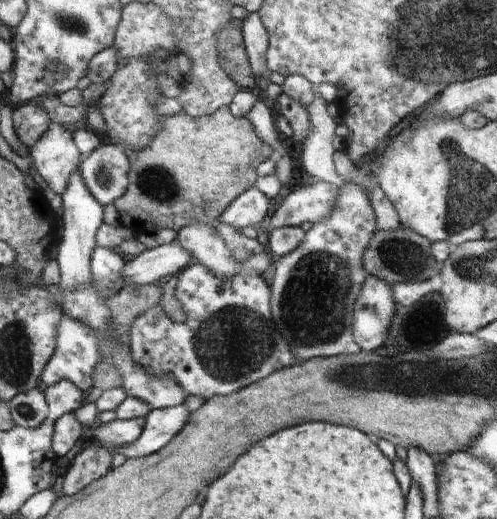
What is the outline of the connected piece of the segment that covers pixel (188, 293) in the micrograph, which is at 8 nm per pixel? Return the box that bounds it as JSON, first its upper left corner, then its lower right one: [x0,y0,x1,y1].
[128,261,297,400]

